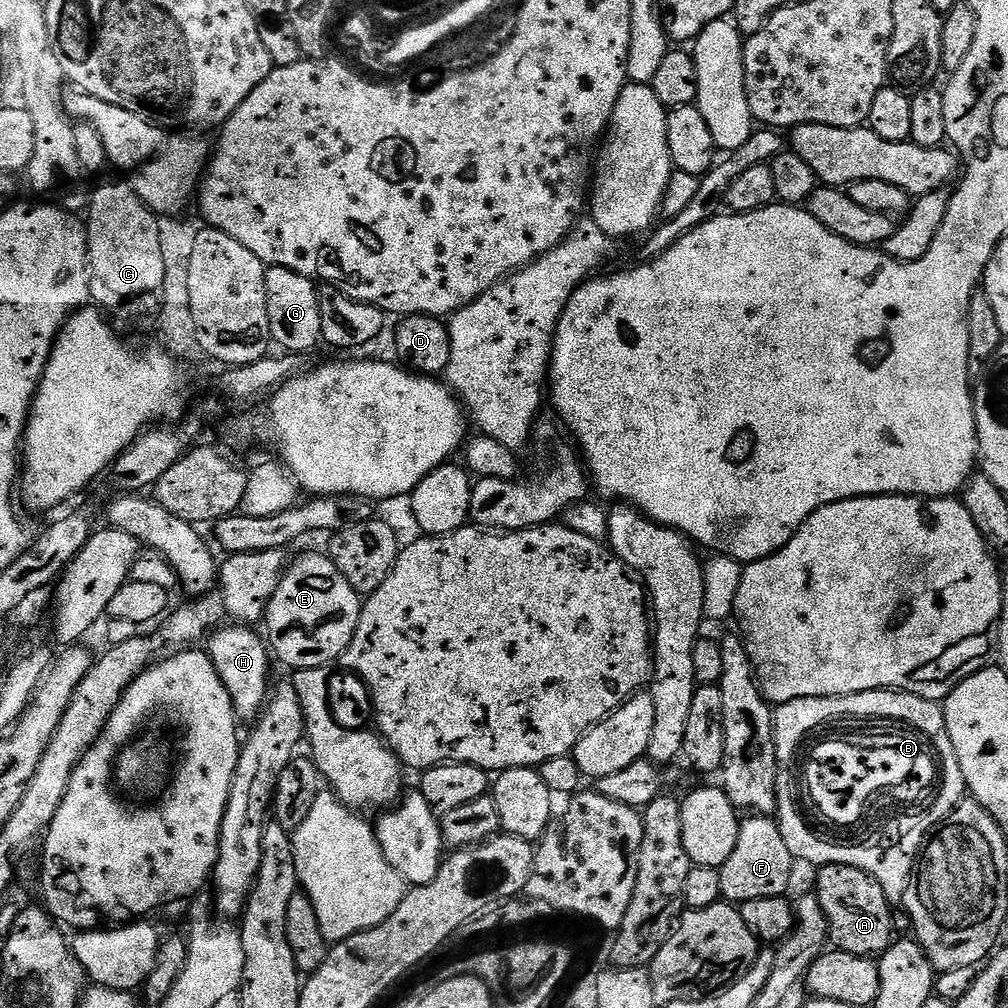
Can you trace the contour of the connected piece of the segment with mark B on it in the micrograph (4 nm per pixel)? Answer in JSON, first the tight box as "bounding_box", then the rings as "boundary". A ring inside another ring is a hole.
{"bounding_box":[774,690,966,906],"boundary":[[[881,690],[879,692],[859,692],[853,696],[819,696],[818,698],[798,698],[794,702],[786,702],[779,705],[775,709],[774,719],[776,721],[776,811],[774,813],[775,819],[780,826],[780,833],[782,839],[786,842],[786,846],[790,849],[793,861],[800,862],[805,860],[808,864],[816,864],[815,866],[823,866],[825,864],[849,864],[854,866],[858,870],[862,870],[866,874],[870,874],[878,882],[878,886],[882,886],[882,890],[886,894],[889,904],[896,906],[903,901],[906,894],[906,886],[910,886],[910,874],[912,873],[912,867],[916,865],[916,857],[920,855],[920,845],[924,843],[929,832],[936,827],[940,821],[945,820],[949,814],[954,811],[956,805],[960,803],[962,797],[965,795],[966,789],[964,787],[964,779],[962,778],[962,770],[958,766],[958,758],[954,754],[954,746],[950,742],[948,737],[948,731],[946,730],[946,722],[944,721],[943,707],[937,701],[927,700],[921,696],[915,696],[909,692],[897,692],[895,690]],[[842,750],[862,750],[862,752],[886,752],[886,762],[888,764],[880,764],[880,770],[884,766],[884,772],[860,772],[860,774],[848,774],[844,772],[844,768],[840,768],[842,764],[838,762],[838,768],[834,768],[832,776],[834,778],[880,778],[880,784],[878,788],[874,788],[872,792],[868,792],[868,798],[860,798],[860,800],[840,800],[838,804],[844,806],[844,810],[838,810],[840,816],[844,818],[834,818],[834,820],[828,820],[826,816],[830,816],[832,810],[816,810],[814,808],[814,802],[812,798],[804,796],[806,794],[806,782],[804,786],[802,784],[790,784],[790,776],[798,776],[798,768],[808,768],[808,780],[810,780],[810,766],[814,760],[828,760],[828,762],[834,762],[834,760],[842,760]]]}

